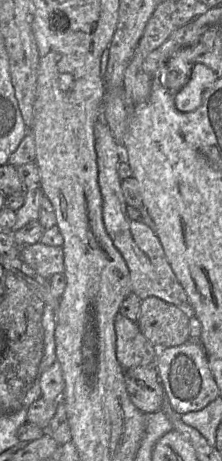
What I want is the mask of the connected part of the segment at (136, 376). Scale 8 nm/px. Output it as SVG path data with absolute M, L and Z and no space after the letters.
M155 364L128 369L124 376L130 400L139 410L145 414L162 410L165 390Z

